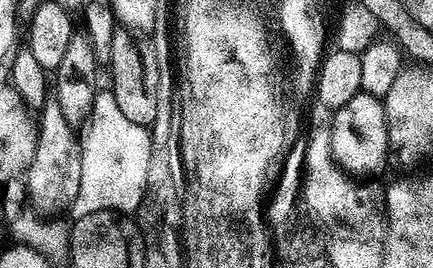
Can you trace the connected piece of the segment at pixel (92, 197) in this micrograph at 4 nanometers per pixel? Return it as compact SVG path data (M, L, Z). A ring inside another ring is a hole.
M102 88L96 93L92 103L91 114L85 123L86 130L80 140L80 169L81 181L78 186L78 195L71 203L68 214L71 219L85 217L87 214L97 213L98 210L108 210L121 214L135 213L143 203L146 189L146 169L152 153L153 135L151 131L140 124L127 119L120 111L118 102L114 100L111 89Z

